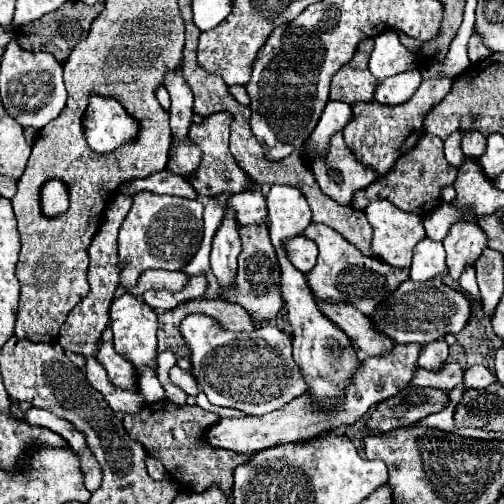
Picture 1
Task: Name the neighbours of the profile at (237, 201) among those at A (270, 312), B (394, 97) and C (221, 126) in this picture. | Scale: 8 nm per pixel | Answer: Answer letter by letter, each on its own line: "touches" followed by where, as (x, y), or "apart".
A: touches (254, 225)
B: apart
C: touches (234, 193)

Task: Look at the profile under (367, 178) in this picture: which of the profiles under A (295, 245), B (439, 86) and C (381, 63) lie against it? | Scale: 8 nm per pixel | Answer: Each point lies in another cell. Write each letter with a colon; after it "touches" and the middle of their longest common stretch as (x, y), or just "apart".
A: apart
B: touches (356, 157)
C: apart

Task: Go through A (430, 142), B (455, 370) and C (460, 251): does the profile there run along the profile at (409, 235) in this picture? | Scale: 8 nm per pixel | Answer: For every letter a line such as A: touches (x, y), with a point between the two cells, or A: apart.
A: touches (393, 204)
B: apart
C: apart

